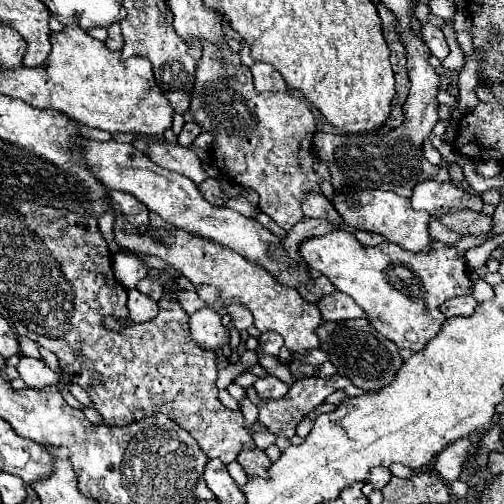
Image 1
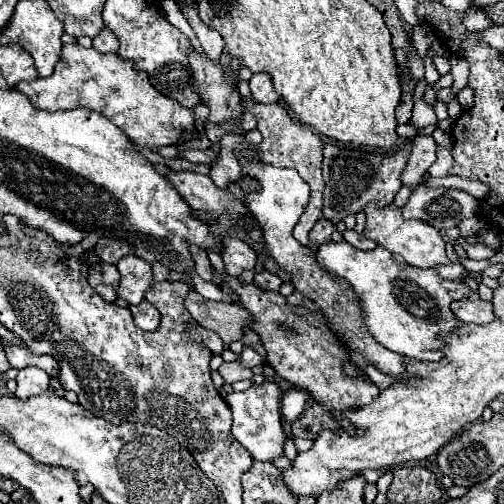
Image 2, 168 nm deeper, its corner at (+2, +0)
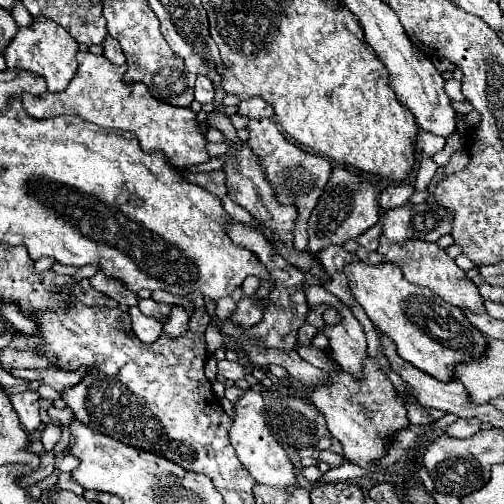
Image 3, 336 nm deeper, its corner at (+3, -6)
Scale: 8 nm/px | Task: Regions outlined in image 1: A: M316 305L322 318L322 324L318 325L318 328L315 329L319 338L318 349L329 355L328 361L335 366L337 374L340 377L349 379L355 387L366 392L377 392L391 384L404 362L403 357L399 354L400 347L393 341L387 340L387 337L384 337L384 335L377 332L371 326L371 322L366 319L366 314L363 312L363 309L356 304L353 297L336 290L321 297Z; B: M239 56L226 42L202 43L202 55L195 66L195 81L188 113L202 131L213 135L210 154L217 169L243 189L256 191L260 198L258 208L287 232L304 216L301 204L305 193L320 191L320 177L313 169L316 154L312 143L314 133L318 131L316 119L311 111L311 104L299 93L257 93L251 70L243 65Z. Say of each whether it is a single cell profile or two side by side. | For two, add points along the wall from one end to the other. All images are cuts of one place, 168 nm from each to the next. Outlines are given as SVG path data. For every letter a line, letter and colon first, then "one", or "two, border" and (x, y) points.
A: two, border (365, 318), (343, 319), (322, 320)
B: one

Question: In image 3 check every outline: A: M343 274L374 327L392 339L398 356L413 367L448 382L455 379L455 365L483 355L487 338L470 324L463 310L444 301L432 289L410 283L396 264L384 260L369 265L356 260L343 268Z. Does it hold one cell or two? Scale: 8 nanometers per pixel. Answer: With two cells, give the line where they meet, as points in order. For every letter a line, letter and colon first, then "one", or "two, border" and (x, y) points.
A: one

